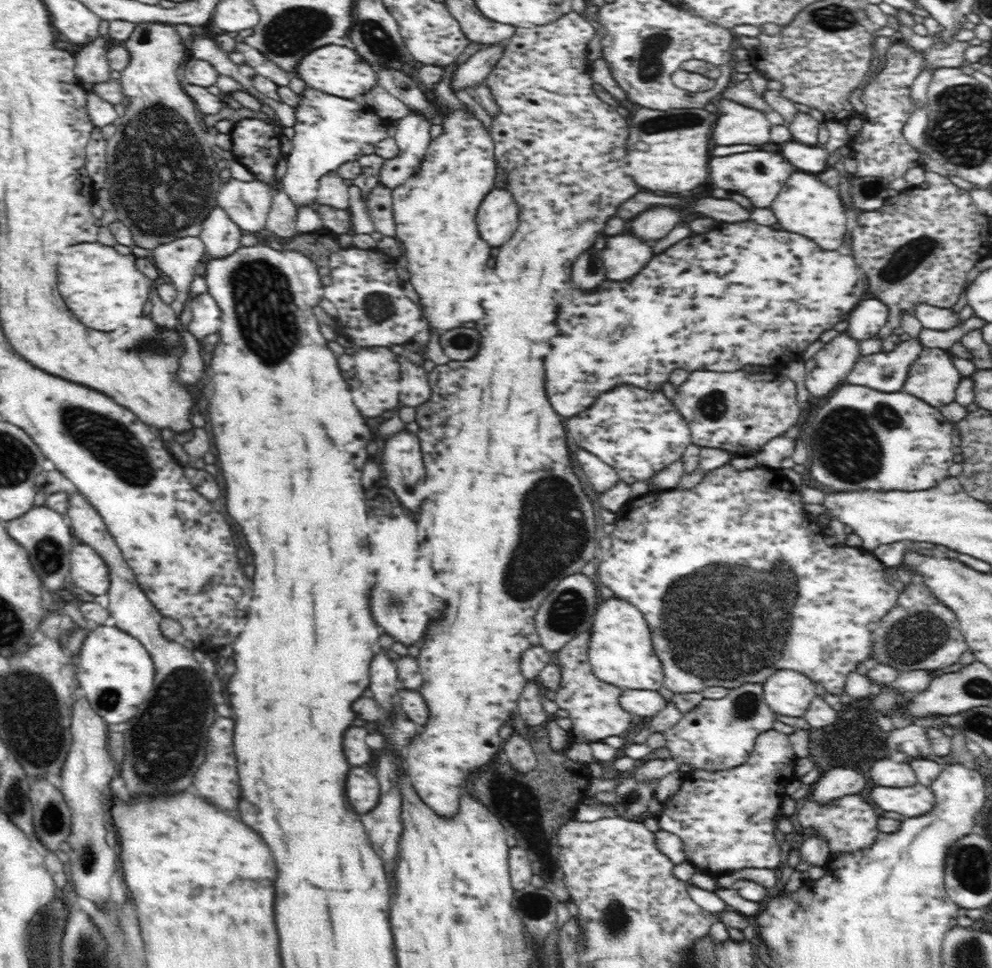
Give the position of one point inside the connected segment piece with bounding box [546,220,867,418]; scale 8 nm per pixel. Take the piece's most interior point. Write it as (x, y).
(706, 303)

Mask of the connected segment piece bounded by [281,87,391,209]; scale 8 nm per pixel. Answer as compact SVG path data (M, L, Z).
M306 87L294 111L296 122L293 128L296 134L292 141L293 149L286 158L287 171L281 180L282 190L297 209L308 206L314 208L317 204L320 177L336 171L346 162L357 161L367 154L376 154L378 142L391 138L387 132L387 121L360 100L348 100Z

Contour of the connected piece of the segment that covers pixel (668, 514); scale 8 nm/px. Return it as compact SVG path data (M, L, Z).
M727 463L707 472L702 482L698 482L692 488L647 492L645 495L635 497L617 512L615 528L609 534L611 548L603 552L599 551L596 555L595 578L600 585L610 588L616 598L630 602L644 614L652 630L652 644L656 646L656 654L664 666L664 687L674 694L701 693L710 686L733 689L748 683L763 683L780 668L780 670L798 670L798 673L804 673L809 680L820 680L824 684L830 682L832 686L826 686L826 690L834 694L845 692L847 674L856 672L856 664L868 658L868 644L873 640L870 636L873 636L878 622L896 604L899 592L884 581L882 572L885 565L873 552L845 544L826 546L823 528L820 528L820 523L816 522L816 516L808 514L804 505L805 502L802 501L798 488L785 477L781 468L776 470L776 468L757 465L754 468L738 470Z

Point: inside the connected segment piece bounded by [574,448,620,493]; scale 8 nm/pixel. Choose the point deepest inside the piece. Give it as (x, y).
(601, 476)

